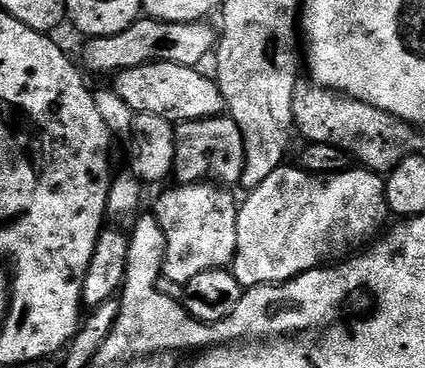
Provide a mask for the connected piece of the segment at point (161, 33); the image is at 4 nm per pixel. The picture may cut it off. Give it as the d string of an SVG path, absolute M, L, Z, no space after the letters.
M141 16L130 28L105 38L88 38L84 46L83 65L96 74L115 75L121 70L138 68L147 62L169 62L183 66L201 65L204 57L213 53L218 41L215 29L208 27L207 21L199 22L160 22L157 18Z

